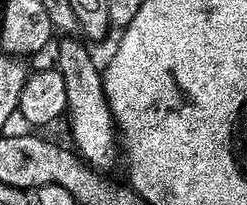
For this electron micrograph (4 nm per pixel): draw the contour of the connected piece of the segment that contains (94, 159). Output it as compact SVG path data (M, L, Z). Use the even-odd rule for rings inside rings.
M62 38L58 44L58 73L64 78L64 90L68 90L66 110L70 120L70 136L74 139L73 147L79 156L92 168L110 170L120 160L120 137L114 123L114 115L106 101L106 91L102 85L100 64L85 48L87 45L78 38Z

